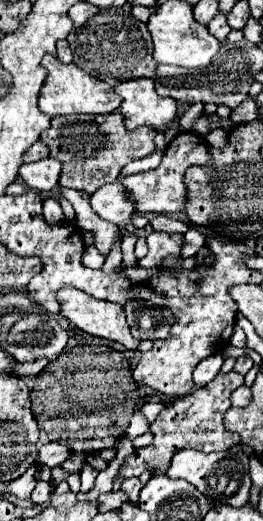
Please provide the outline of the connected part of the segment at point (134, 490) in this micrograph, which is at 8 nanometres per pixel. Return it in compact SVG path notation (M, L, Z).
M138 477L124 479L124 481L122 481L122 489L126 491L126 495L128 495L128 499L130 499L132 503L138 503L138 493L140 493L140 489L142 489L142 483L140 483Z

